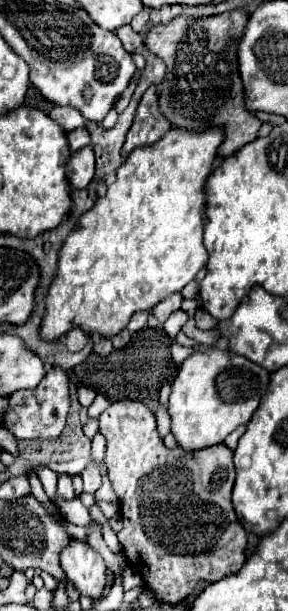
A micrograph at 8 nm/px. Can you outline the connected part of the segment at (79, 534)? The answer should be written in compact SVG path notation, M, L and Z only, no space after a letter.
M58 513L58 517L56 517L60 523L64 523L65 529L72 535L74 538L77 538L81 541L87 541L88 540L88 534L87 534L87 527L81 527L76 526L74 524L71 524L69 522L66 522L62 516Z

